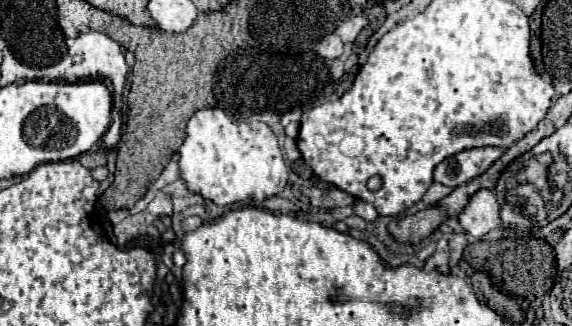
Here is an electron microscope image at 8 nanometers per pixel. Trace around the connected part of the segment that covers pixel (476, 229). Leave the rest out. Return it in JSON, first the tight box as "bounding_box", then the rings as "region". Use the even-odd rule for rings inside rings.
{"bounding_box":[460,188,502,238],"region":[[[480,188],[474,194],[474,224],[460,224],[460,226],[476,238],[502,226],[502,220],[498,218],[498,202],[490,190]]]}

